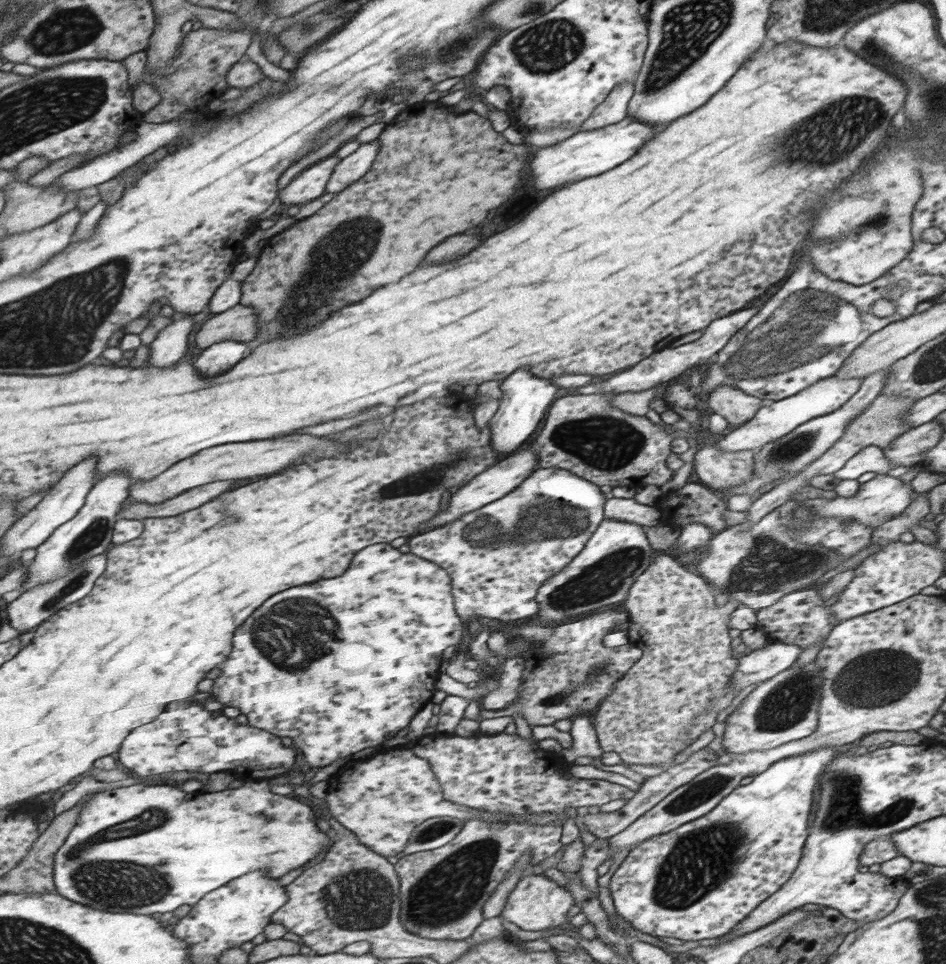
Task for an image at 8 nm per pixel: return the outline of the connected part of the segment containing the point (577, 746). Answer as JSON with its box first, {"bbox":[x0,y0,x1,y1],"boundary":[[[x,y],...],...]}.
{"bbox":[560,712,603,765],"boundary":[[[593,712],[580,713],[571,719],[572,727],[569,733],[573,738],[573,743],[570,748],[564,748],[560,752],[564,762],[568,762],[569,765],[572,765],[576,758],[596,759],[603,753],[593,725],[593,715]]]}

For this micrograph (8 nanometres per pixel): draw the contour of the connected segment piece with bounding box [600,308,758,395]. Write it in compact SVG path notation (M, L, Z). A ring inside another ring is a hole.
M748 308L744 312L733 312L731 315L724 316L724 318L714 320L697 340L682 344L676 348L670 346L664 348L662 351L655 352L654 355L650 355L647 359L635 364L636 368L630 367L628 372L619 372L616 376L612 376L604 384L604 390L600 394L640 393L648 391L654 386L666 385L670 380L675 380L680 374L684 374L686 370L690 370L699 364L704 364L714 354L718 354L728 344L729 338L732 338L738 330L744 328L744 325L756 312L758 312L758 308Z

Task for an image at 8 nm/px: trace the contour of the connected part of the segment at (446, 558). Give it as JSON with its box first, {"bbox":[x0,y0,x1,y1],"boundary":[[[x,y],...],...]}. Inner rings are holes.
{"bbox":[408,468,609,628],"boundary":[[[537,468],[537,470],[529,476],[527,480],[520,487],[515,488],[510,494],[503,496],[502,499],[495,500],[494,503],[487,504],[480,507],[478,510],[466,513],[462,515],[458,521],[446,524],[446,526],[435,528],[432,532],[426,532],[421,536],[414,536],[408,539],[408,545],[410,547],[410,553],[419,557],[424,557],[426,560],[436,560],[436,564],[440,564],[441,567],[446,568],[448,572],[452,572],[454,576],[453,590],[456,592],[453,594],[455,597],[455,604],[458,604],[456,608],[460,616],[463,616],[465,623],[470,622],[470,626],[477,628],[477,617],[484,616],[484,618],[492,618],[499,620],[500,622],[510,622],[510,620],[522,620],[522,618],[528,618],[528,616],[534,616],[539,612],[539,604],[536,602],[535,596],[537,590],[541,587],[541,584],[548,580],[549,576],[556,574],[559,570],[562,570],[583,548],[586,542],[592,537],[592,534],[598,530],[598,526],[604,523],[604,520],[609,518],[606,515],[606,506],[608,502],[608,496],[604,495],[604,488],[600,488],[599,484],[586,480],[584,477],[576,476],[576,473],[558,469],[558,468]]]}

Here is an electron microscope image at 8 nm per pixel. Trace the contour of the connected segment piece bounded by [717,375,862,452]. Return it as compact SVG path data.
M829 376L819 380L795 396L775 401L774 404L760 408L755 418L742 426L729 430L717 444L722 452L740 452L742 450L757 451L768 442L774 442L782 436L794 431L800 424L818 416L840 409L860 389L862 378L838 378Z

